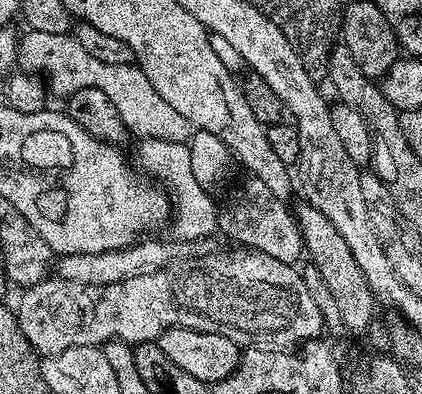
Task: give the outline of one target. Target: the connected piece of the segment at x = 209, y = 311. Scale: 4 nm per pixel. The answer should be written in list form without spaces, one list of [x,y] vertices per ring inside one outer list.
[[[253,251],[243,252],[243,257],[233,257],[230,253],[210,253],[207,257],[201,255],[195,256],[193,260],[179,259],[173,265],[166,266],[165,269],[157,269],[144,275],[136,275],[132,279],[124,279],[120,283],[108,283],[107,285],[89,285],[88,283],[76,283],[75,281],[63,281],[61,279],[47,279],[38,285],[29,286],[22,297],[22,302],[16,305],[18,315],[18,326],[24,331],[28,343],[43,358],[55,357],[64,352],[65,349],[71,349],[73,345],[93,345],[101,347],[107,341],[127,341],[128,344],[136,346],[142,341],[157,342],[158,336],[165,329],[172,327],[184,327],[192,331],[204,331],[205,333],[215,333],[224,335],[232,339],[240,347],[257,347],[260,349],[284,349],[301,346],[307,341],[313,341],[323,332],[324,326],[319,307],[316,307],[315,300],[308,295],[308,289],[305,286],[301,272],[293,265],[280,263],[280,259],[272,259],[263,253]]]

